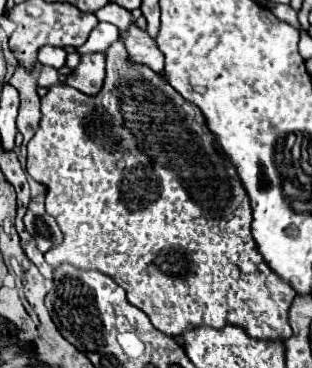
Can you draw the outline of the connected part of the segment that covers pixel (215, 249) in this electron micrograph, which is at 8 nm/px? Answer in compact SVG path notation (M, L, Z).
M120 40L112 42L106 50L106 78L104 86L96 96L86 96L76 88L66 84L50 86L48 94L42 98L42 120L40 128L36 130L32 142L28 142L28 174L46 186L46 212L56 218L60 230L64 232L64 242L50 252L44 254L46 262L56 268L60 262L70 262L84 270L100 270L112 276L122 288L126 288L126 298L132 306L140 308L154 328L162 330L168 336L178 336L188 328L196 326L212 326L224 328L226 324L244 326L244 330L254 338L290 338L292 328L288 326L288 306L292 304L296 292L288 286L278 274L272 274L272 268L260 258L260 252L254 246L254 238L250 232L250 202L248 194L236 174L236 166L224 158L222 152L216 148L216 138L206 128L206 118L198 106L184 100L168 82L150 70L144 64L134 64L128 58L128 52Z

